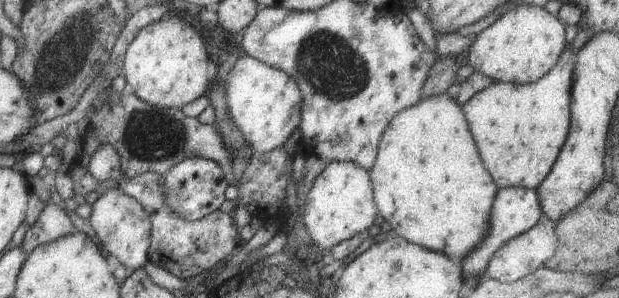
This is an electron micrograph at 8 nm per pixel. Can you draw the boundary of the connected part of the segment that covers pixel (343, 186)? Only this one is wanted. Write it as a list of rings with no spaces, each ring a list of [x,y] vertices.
[[[332,161],[313,180],[305,196],[301,220],[312,244],[320,250],[365,233],[376,215],[369,172],[355,162]]]

